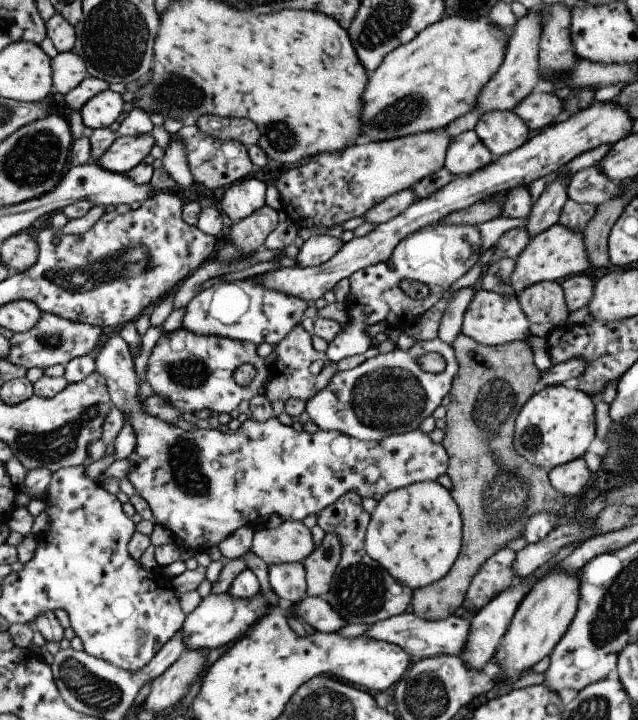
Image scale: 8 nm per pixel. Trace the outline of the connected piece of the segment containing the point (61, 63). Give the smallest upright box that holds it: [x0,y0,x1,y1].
[50,50,88,95]

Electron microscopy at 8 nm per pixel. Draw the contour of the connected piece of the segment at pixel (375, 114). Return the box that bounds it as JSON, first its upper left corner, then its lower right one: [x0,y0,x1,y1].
[353,16,506,144]

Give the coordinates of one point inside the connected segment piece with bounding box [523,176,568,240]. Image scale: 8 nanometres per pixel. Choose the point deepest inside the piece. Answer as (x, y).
(545, 212)

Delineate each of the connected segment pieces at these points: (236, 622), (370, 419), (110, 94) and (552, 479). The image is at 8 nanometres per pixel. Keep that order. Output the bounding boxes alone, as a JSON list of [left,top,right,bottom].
[[179,591,273,651],[305,338,458,443],[79,89,123,131],[547,457,591,498]]

